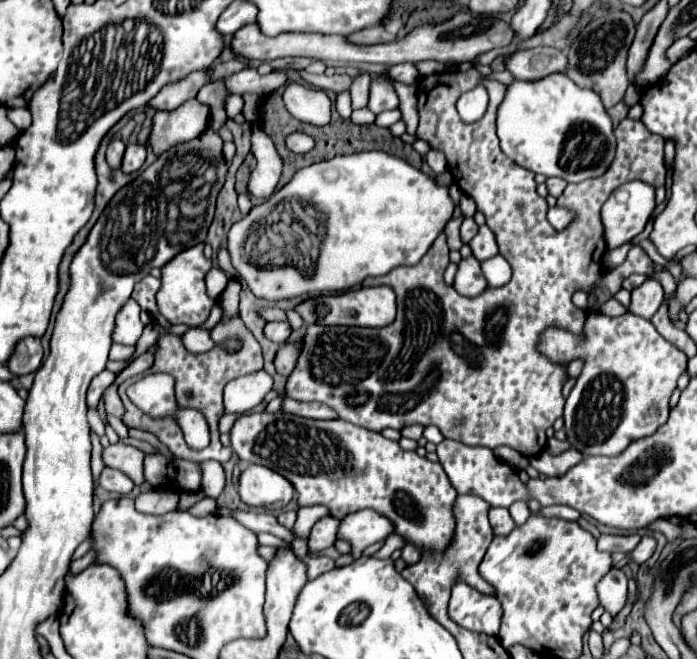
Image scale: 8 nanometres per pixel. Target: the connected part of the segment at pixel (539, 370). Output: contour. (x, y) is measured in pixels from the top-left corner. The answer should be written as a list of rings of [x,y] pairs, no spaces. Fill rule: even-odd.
[[[476,68],[466,72],[446,70],[440,74],[422,76],[418,82],[418,110],[420,126],[418,138],[426,140],[434,150],[446,154],[448,170],[454,176],[458,188],[472,196],[478,204],[478,210],[484,212],[486,224],[496,232],[496,242],[500,254],[510,262],[514,274],[506,286],[490,288],[482,296],[466,298],[460,296],[452,286],[444,282],[444,270],[450,264],[450,250],[446,234],[441,232],[434,240],[432,248],[416,266],[400,266],[380,278],[368,278],[363,286],[394,286],[400,298],[400,314],[396,322],[388,328],[348,328],[348,326],[308,326],[302,356],[298,358],[298,368],[294,368],[290,382],[286,382],[286,394],[294,400],[304,402],[322,402],[338,412],[338,418],[352,422],[356,426],[378,430],[396,428],[402,430],[412,424],[438,426],[444,438],[464,442],[468,446],[488,446],[508,444],[524,456],[538,456],[546,444],[546,430],[562,416],[564,396],[562,388],[568,380],[568,366],[552,362],[538,350],[540,336],[546,328],[562,328],[574,334],[584,334],[584,311],[572,304],[572,294],[576,290],[586,290],[596,294],[598,304],[603,302],[599,288],[612,288],[612,296],[622,288],[622,280],[630,274],[644,274],[650,270],[648,254],[636,246],[628,252],[626,262],[602,274],[602,256],[606,252],[604,226],[600,222],[600,208],[608,196],[622,184],[633,180],[649,180],[654,187],[664,186],[666,168],[664,168],[664,138],[652,134],[642,120],[626,118],[614,130],[618,148],[614,164],[608,168],[606,176],[600,180],[586,180],[580,184],[568,184],[566,208],[574,212],[572,222],[562,232],[556,232],[546,220],[546,200],[538,196],[534,172],[514,164],[506,158],[496,136],[496,116],[498,108],[506,96],[506,84],[482,76]],[[476,84],[482,84],[490,94],[490,104],[484,114],[474,124],[460,120],[456,110],[456,100],[460,94],[474,90]]]

